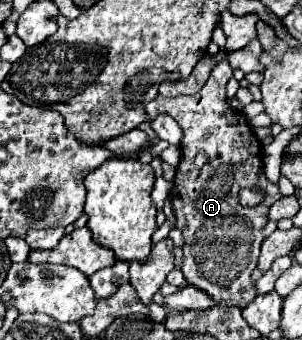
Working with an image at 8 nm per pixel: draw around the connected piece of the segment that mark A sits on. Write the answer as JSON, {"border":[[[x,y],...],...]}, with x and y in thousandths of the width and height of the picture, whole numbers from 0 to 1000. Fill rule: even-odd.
{"border":[[[748,176],[722,182],[656,276],[589,288],[523,282],[503,294],[483,312],[483,359],[503,359],[523,335],[556,335],[609,382],[609,412],[596,424],[603,471],[583,494],[563,588],[583,629],[583,671],[609,700],[603,806],[616,829],[695,865],[715,894],[808,906],[854,871],[828,806],[854,776],[887,618],[934,576],[921,547],[874,518],[868,418],[841,400],[815,341],[748,312],[748,247],[762,229],[762,188]],[[662,441],[682,447],[689,476],[669,494],[649,494],[642,471]],[[808,547],[861,547],[881,565],[881,588],[854,612],[801,612],[781,576]]]}

